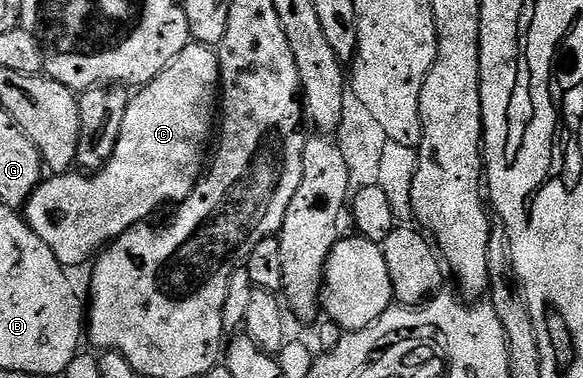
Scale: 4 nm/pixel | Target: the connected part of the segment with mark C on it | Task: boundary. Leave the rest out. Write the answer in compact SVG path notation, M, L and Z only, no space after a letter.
M190 41L183 53L176 55L168 67L162 69L151 82L144 84L138 90L141 91L138 95L134 94L130 98L115 153L103 170L77 175L57 173L49 177L53 179L46 178L34 189L23 208L23 218L47 244L47 249L55 253L62 267L72 269L80 263L88 264L102 248L118 239L124 231L146 222L156 207L172 199L183 201L191 194L207 163L205 146L209 143L209 134L215 131L220 85L221 70L216 50L203 43Z

